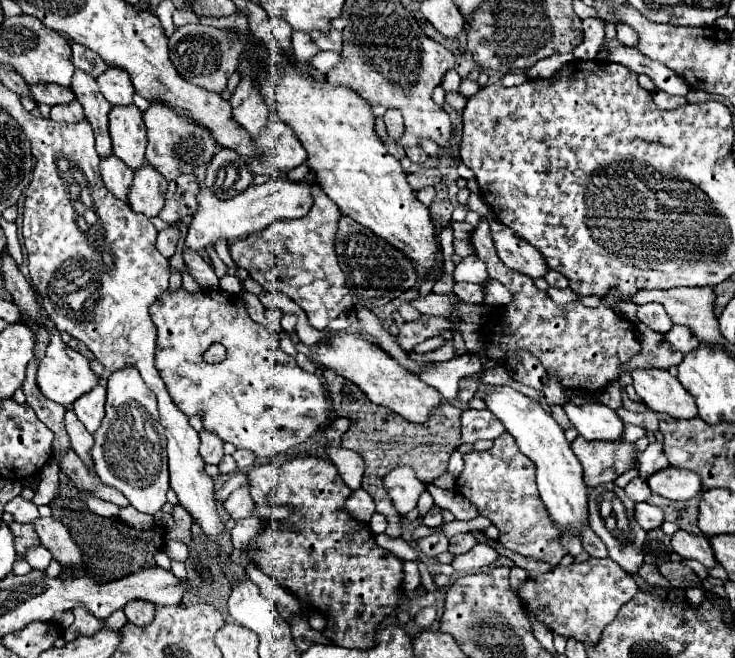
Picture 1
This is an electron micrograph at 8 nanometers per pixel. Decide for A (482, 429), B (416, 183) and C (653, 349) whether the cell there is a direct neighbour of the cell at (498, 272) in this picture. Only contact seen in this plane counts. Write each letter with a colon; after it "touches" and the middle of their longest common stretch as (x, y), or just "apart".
A: apart
B: apart
C: touches (638, 345)

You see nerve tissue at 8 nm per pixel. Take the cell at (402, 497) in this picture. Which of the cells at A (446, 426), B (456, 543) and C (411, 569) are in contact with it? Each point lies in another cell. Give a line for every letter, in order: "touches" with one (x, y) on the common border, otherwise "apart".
A: touches (389, 493)
B: apart
C: apart

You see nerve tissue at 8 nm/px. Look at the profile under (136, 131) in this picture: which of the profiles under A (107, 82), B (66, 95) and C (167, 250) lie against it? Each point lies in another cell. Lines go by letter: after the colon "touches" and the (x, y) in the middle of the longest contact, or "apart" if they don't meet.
A: touches (122, 105)
B: apart
C: apart

